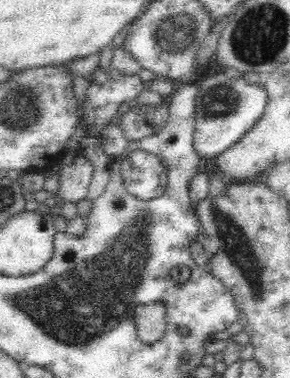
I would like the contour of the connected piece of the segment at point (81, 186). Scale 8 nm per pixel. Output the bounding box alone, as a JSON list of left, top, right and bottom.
[54,156,94,204]

